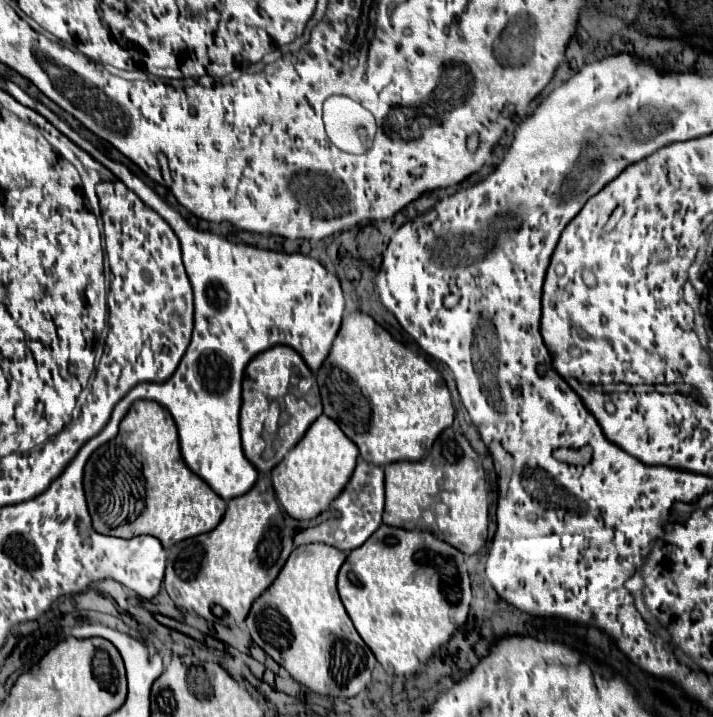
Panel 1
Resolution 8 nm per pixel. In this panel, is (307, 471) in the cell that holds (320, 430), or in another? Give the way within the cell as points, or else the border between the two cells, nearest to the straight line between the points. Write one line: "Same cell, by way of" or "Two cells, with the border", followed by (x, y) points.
Same cell, by way of (314, 450)

